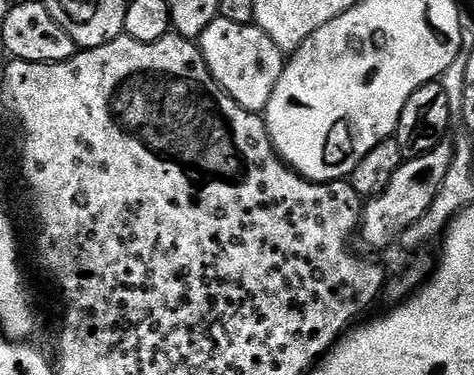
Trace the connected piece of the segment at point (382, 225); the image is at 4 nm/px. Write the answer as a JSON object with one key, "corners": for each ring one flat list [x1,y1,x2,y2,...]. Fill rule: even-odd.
{"corners":[[446,140,431,148,431,152,402,161,399,172,391,176,391,184,387,184,384,192,364,203,359,238,371,249,381,250,392,242,396,243,401,233,415,224,415,220,419,220,419,216,423,216,427,208,431,208,431,200,439,196,439,188,443,188,443,180,447,180,447,172,451,169,453,147,454,143]]}

